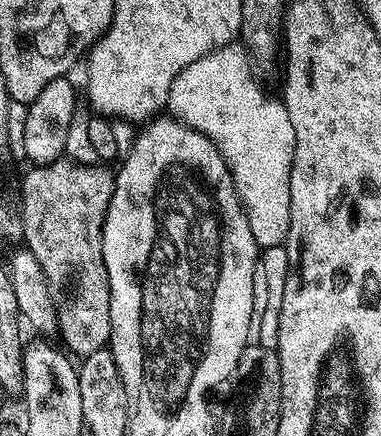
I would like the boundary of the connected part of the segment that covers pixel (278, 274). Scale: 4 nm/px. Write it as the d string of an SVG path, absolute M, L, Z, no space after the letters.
M236 41L210 51L201 61L193 61L189 69L181 69L177 73L177 81L169 89L166 110L174 118L188 123L205 137L213 141L218 147L225 165L235 182L235 191L243 203L243 210L247 212L249 229L253 229L253 241L262 250L259 265L265 270L266 284L268 284L266 310L262 318L259 345L265 349L278 350L280 337L281 301L285 297L285 283L291 272L289 253L286 244L291 220L291 202L289 201L289 173L293 165L293 121L289 121L289 113L285 109L282 98L267 95L265 88L259 84L255 76L256 64L253 56L242 42Z

